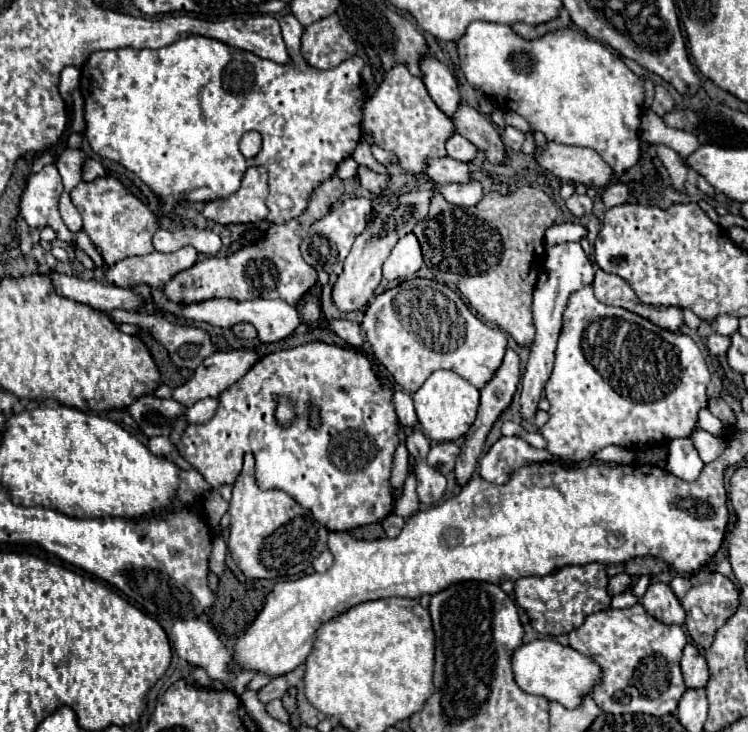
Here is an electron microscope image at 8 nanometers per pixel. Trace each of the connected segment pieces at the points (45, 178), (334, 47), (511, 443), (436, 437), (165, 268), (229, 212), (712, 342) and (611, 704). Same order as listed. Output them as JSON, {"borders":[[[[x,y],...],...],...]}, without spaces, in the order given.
{"borders":[[[[44,166],[38,174],[32,174],[32,176],[28,178],[26,190],[24,190],[22,200],[20,200],[20,216],[26,220],[26,224],[28,224],[30,228],[52,226],[60,240],[64,240],[64,242],[74,240],[74,242],[76,242],[76,244],[78,244],[78,246],[80,246],[80,248],[94,260],[94,264],[96,264],[98,268],[102,268],[102,266],[104,266],[104,260],[102,260],[102,256],[98,254],[98,250],[92,246],[92,242],[88,240],[88,236],[84,234],[84,230],[80,230],[78,236],[74,236],[74,234],[70,234],[70,232],[66,230],[66,226],[64,226],[64,222],[62,222],[62,218],[60,218],[60,212],[58,212],[60,194],[62,194],[62,180],[60,180],[60,174],[58,174],[56,166]]],[[[336,14],[310,24],[302,36],[302,52],[314,68],[334,68],[356,52],[354,40],[348,36]]],[[[502,436],[488,452],[486,456],[480,460],[480,476],[486,480],[486,482],[492,482],[492,484],[506,484],[510,474],[516,472],[520,466],[526,466],[526,464],[532,464],[532,462],[546,462],[550,460],[550,454],[548,450],[536,450],[532,446],[528,446],[524,440],[520,438],[508,438],[508,436]]],[[[436,370],[422,388],[414,394],[414,408],[418,414],[418,422],[422,432],[434,442],[452,442],[462,438],[472,422],[476,420],[476,412],[480,406],[480,392],[468,380],[458,376],[452,370]]],[[[184,246],[176,252],[162,254],[150,252],[144,256],[130,256],[106,270],[106,280],[116,286],[132,286],[146,282],[152,288],[162,288],[174,274],[196,264],[198,252],[192,246]]],[[[248,168],[240,190],[230,194],[228,198],[206,202],[202,214],[204,218],[220,224],[266,220],[268,216],[266,196],[268,196],[266,174],[262,172],[262,168]]],[[[710,334],[708,338],[708,348],[714,356],[726,356],[730,346],[730,336],[722,336],[722,334]]],[[[634,604],[632,608],[624,610],[606,610],[606,612],[596,612],[586,618],[586,622],[568,634],[570,646],[596,662],[602,670],[602,678],[598,684],[592,686],[590,698],[600,706],[600,710],[608,714],[650,714],[650,716],[664,716],[664,714],[674,714],[678,708],[678,702],[686,690],[682,674],[680,674],[680,658],[682,650],[688,644],[686,634],[682,632],[680,626],[666,626],[652,618],[642,604]]]]}

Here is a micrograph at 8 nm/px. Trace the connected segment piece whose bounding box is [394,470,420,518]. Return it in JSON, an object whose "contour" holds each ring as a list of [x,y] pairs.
{"contour":[[[410,470],[408,478],[406,478],[406,482],[404,482],[404,494],[402,494],[402,498],[396,502],[394,512],[396,512],[398,516],[402,516],[402,518],[408,518],[408,516],[412,516],[414,512],[418,512],[418,508],[420,508],[420,500],[418,500],[418,496],[416,496],[416,474],[412,474],[412,470]]]}

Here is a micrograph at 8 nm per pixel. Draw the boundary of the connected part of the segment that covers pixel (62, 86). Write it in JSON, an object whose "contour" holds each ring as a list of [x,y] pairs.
{"contour":[[[68,66],[68,68],[62,70],[58,90],[60,90],[60,96],[64,98],[64,102],[66,102],[68,106],[72,104],[72,90],[78,86],[78,82],[80,82],[80,70],[78,70],[78,68]]]}

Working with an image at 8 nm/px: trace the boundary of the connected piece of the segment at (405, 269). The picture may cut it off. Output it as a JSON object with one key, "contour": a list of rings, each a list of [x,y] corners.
{"contour":[[[406,234],[392,248],[390,256],[384,262],[384,278],[388,282],[404,282],[416,278],[416,272],[424,266],[420,244],[414,234]]]}

